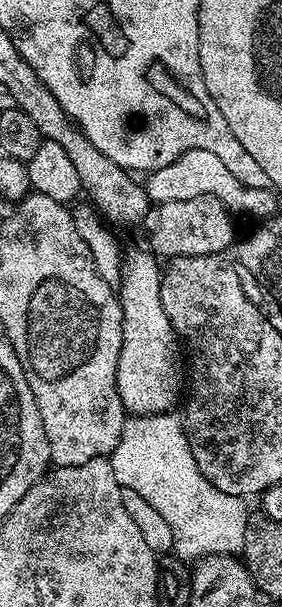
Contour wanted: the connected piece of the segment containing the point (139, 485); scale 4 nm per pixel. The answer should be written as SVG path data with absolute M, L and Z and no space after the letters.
M133 415L125 422L122 437L112 450L110 462L114 477L124 489L134 489L166 520L172 534L172 551L185 561L206 555L235 556L244 550L250 510L243 498L214 489L198 469L190 453L181 416Z

